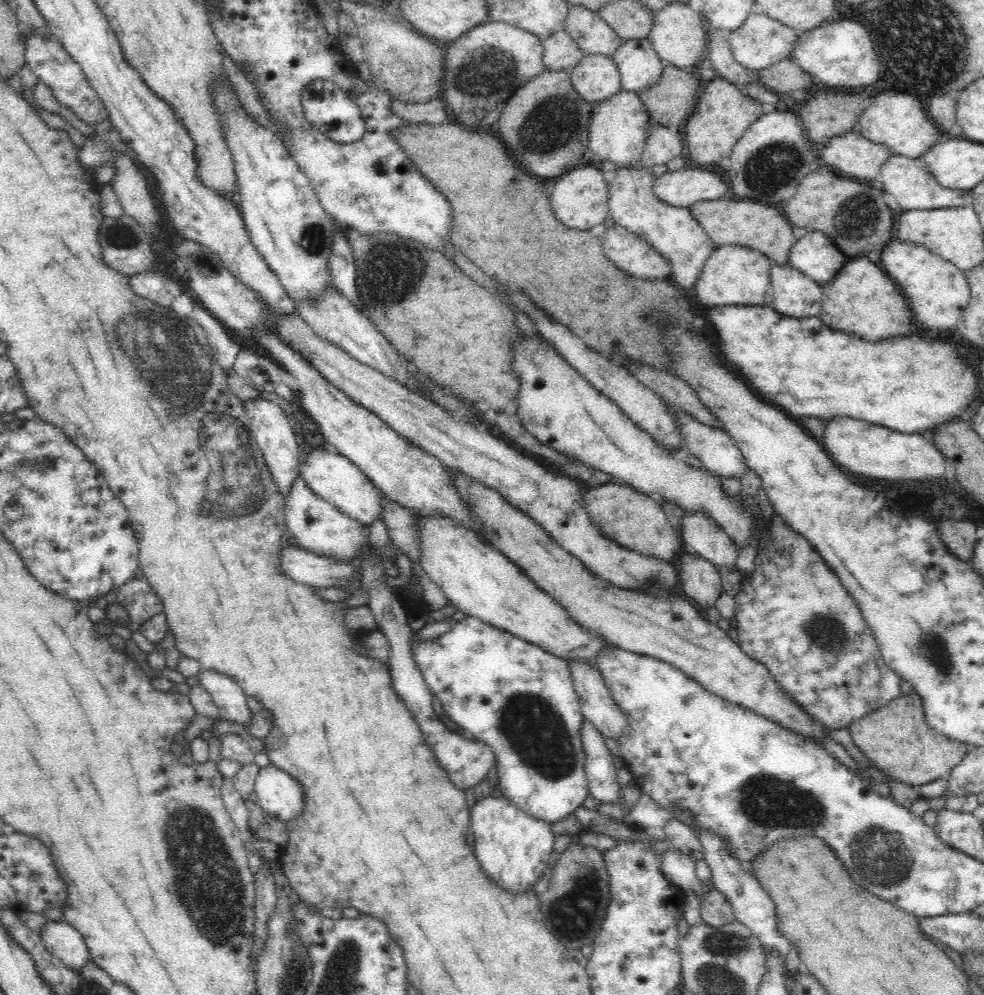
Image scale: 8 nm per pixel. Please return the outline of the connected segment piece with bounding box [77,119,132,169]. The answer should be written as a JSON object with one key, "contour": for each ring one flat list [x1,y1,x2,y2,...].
{"contour":[[102,119,91,125,95,128,95,135,85,137,86,142,77,153,78,162,83,166,92,169,106,162,114,162,114,150,122,154,132,154,110,119]]}

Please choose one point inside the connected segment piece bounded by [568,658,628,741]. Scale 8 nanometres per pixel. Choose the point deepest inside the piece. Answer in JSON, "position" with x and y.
{"position":[596,703]}

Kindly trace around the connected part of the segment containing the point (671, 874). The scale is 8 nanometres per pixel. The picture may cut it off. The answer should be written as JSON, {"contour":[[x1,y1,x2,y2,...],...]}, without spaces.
{"contour":[[674,849,664,852,660,856,662,873,673,884,686,891,691,889,700,899,704,894,704,884,696,877,695,861,686,854]]}

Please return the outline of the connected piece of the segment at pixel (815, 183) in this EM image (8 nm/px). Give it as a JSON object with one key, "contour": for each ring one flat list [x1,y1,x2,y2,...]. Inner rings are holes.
{"contour":[[820,166,802,179,793,197,787,200,784,215,798,228,805,228,810,232,814,230,823,232,848,258,865,256,874,250,882,250,894,238,896,211,886,205,882,193,877,183,846,178,831,167]]}

